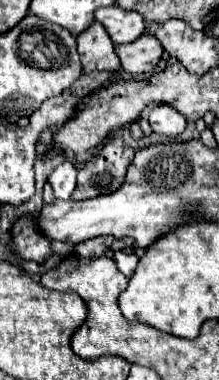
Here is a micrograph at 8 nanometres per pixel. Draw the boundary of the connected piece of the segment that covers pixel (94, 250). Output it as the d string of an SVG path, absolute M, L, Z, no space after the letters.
M111 236L91 238L91 240L87 240L87 242L79 242L79 244L75 246L75 252L77 252L79 256L85 256L85 258L97 258L97 256L101 256L113 242L115 242L115 238L111 238Z

